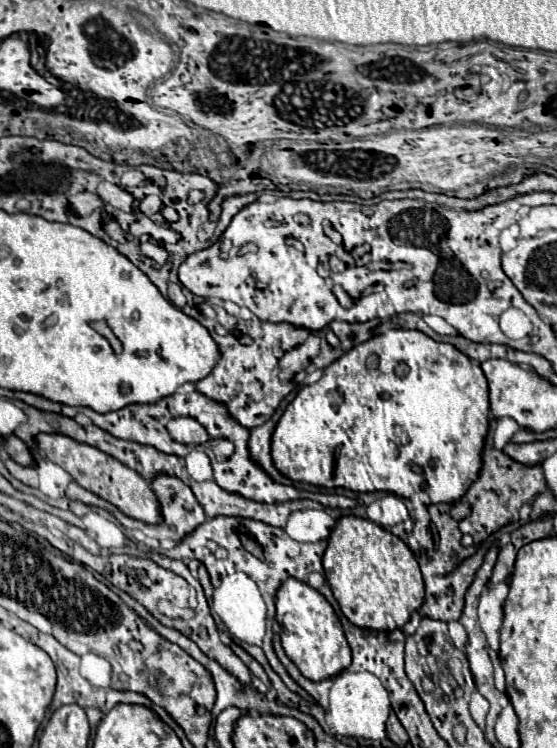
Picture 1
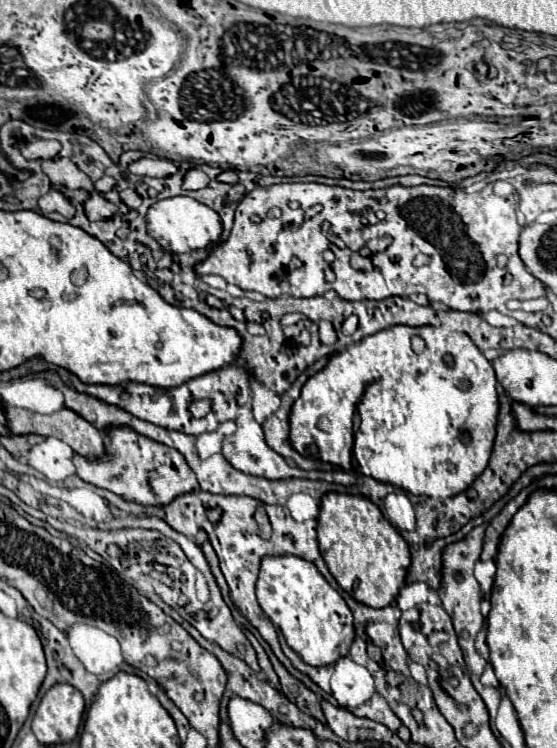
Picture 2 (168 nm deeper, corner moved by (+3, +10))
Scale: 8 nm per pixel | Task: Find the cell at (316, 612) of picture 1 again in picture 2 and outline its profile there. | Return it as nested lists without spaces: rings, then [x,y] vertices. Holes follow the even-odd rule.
[[[268,556],[260,566],[256,596],[272,624],[282,630],[286,644],[306,664],[328,666],[348,654],[354,640],[352,612],[314,564],[296,556]]]

